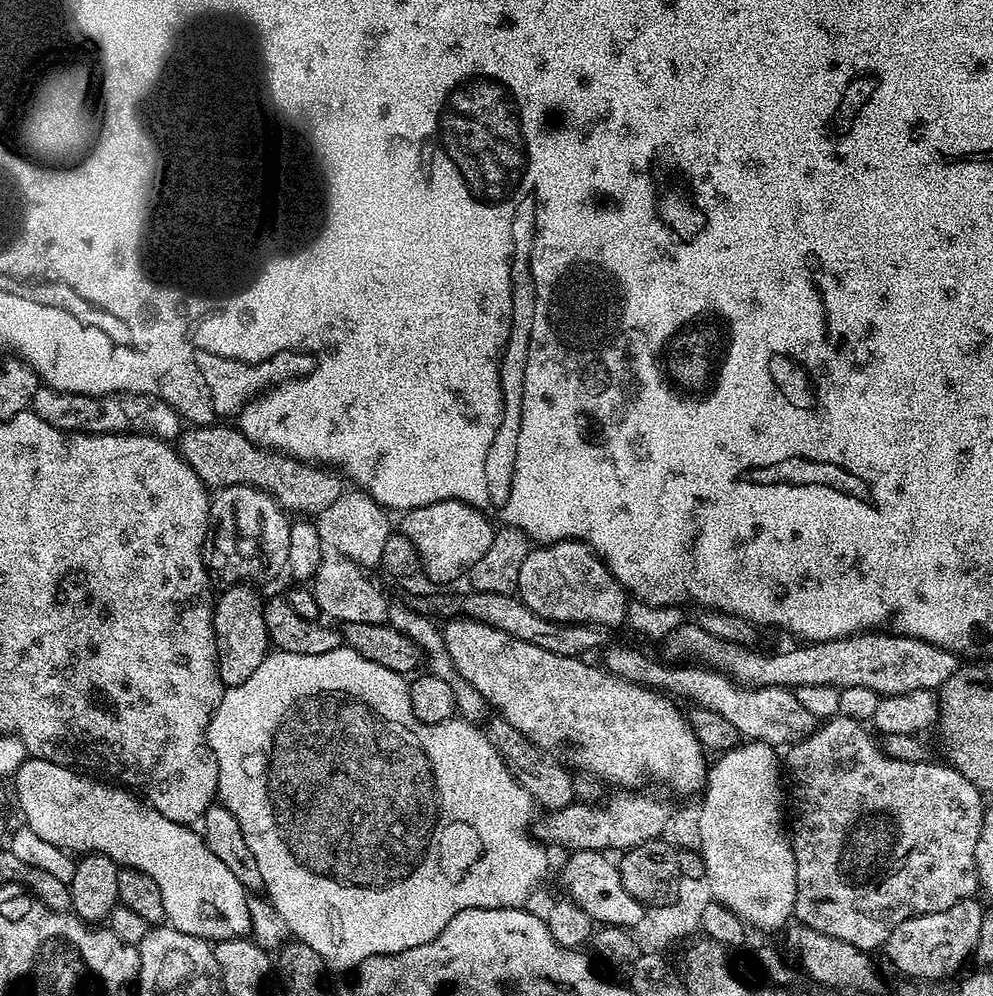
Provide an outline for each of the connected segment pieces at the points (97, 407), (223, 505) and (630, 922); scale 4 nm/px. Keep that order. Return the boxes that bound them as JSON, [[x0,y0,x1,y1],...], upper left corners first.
[[30,387,164,436],[203,484,290,585],[564,851,646,930]]

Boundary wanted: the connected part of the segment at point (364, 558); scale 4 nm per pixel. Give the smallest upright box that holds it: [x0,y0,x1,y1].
[316,490,392,567]

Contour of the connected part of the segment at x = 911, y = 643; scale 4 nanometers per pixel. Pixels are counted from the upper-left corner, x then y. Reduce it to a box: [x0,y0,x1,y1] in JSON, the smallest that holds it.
[666,622,957,697]

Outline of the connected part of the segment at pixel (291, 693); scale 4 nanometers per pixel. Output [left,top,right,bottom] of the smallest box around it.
[207,646,549,969]

